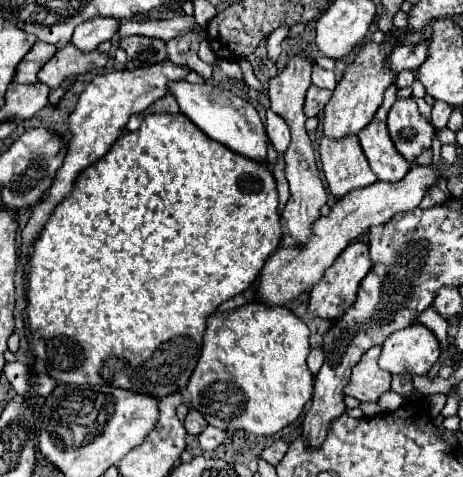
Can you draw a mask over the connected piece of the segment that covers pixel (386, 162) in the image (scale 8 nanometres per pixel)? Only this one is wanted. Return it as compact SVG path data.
M395 83L389 85L389 89L385 91L385 99L377 109L373 121L357 135L373 173L381 181L401 181L411 169L411 165L397 153L395 145L391 143L385 123L389 107L393 107L393 103L397 101L397 91L399 89Z

